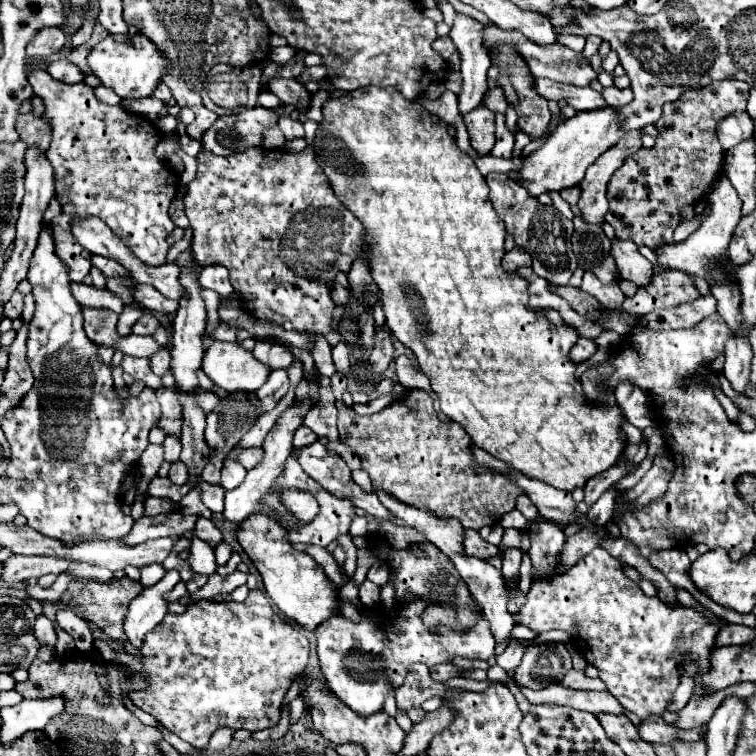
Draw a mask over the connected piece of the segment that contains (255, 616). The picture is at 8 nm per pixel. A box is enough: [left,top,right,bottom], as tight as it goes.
[129,588,307,750]

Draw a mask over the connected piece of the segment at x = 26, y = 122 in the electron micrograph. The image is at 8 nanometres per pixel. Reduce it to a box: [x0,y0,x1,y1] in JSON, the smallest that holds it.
[17,114,51,150]

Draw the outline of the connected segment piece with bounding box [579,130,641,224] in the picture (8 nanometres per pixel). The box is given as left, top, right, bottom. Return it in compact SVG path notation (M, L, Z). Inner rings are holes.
M631 130L621 144L615 144L607 152L603 152L595 164L587 170L581 188L579 198L579 210L583 212L583 218L591 224L601 224L603 216L607 212L607 182L613 176L613 172L623 164L623 160L637 152L641 148L641 132Z

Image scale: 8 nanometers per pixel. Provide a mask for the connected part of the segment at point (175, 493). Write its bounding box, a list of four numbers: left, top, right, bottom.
[147,476,195,502]

